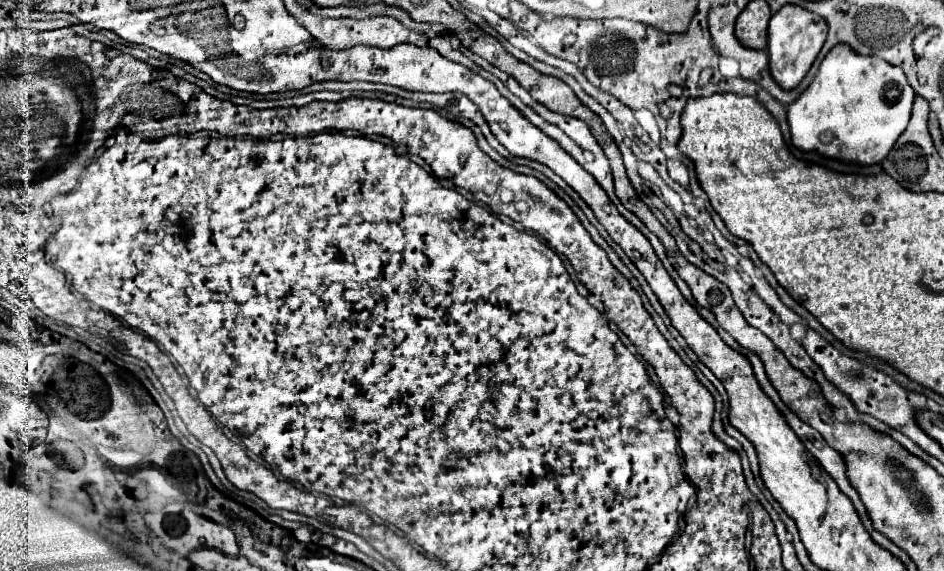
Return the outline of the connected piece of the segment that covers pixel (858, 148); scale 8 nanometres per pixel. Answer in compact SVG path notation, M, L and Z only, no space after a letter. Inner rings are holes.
M835 45L835 49L831 49L831 53L827 53L827 57L821 61L811 85L787 107L791 141L803 151L817 151L825 157L873 165L887 157L897 137L907 127L913 101L915 91L907 83L903 69L883 61L881 57L859 55L849 45Z

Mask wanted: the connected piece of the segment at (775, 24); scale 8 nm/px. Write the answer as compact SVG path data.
M785 5L777 13L773 13L769 21L769 69L773 79L783 89L793 89L801 83L805 73L809 71L811 63L815 61L817 53L823 47L827 37L827 23L823 17L799 7L799 5Z

